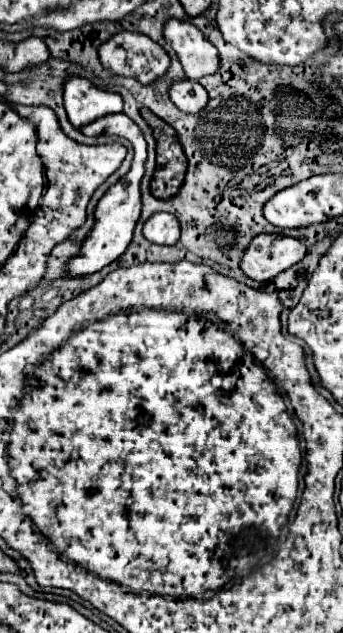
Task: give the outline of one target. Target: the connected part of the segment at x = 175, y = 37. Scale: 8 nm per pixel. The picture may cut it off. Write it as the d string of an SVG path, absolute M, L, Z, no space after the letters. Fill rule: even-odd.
M168 20L164 26L164 38L174 48L184 66L186 78L200 80L218 72L220 54L214 44L190 22Z

